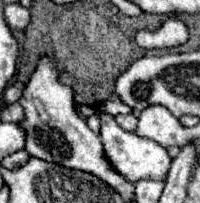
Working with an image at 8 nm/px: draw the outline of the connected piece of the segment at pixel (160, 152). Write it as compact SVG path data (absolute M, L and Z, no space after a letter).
M103 118L101 120L101 134L99 134L101 142L103 142L103 150L105 156L111 164L111 168L121 174L127 182L137 182L141 178L155 178L155 180L165 180L167 170L171 166L171 158L167 154L167 150L163 146L159 146L153 140L135 136L133 132L125 132L123 128L117 126L115 118Z

